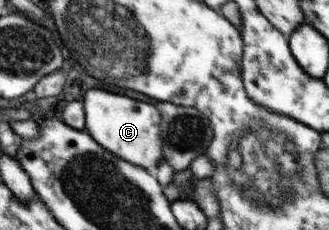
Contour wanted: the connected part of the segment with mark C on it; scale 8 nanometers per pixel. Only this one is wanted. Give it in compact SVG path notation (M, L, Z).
M92 88L84 96L83 109L87 133L108 152L150 171L154 171L162 160L166 161L162 153L162 115L157 106Z

